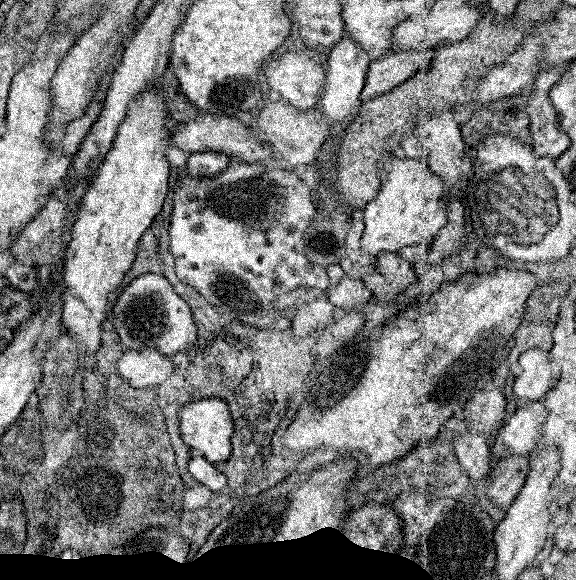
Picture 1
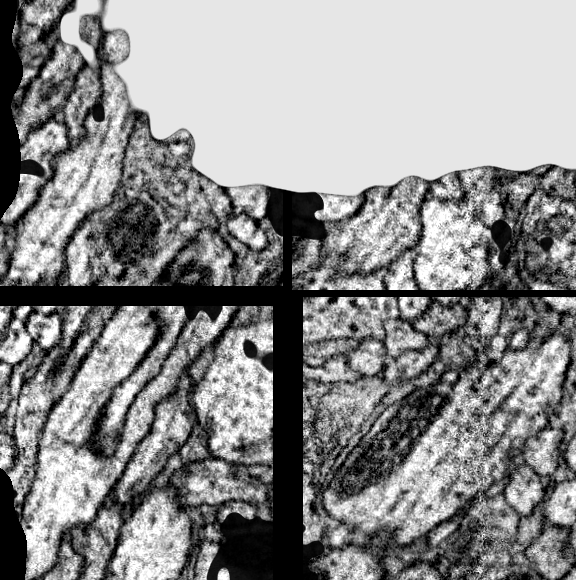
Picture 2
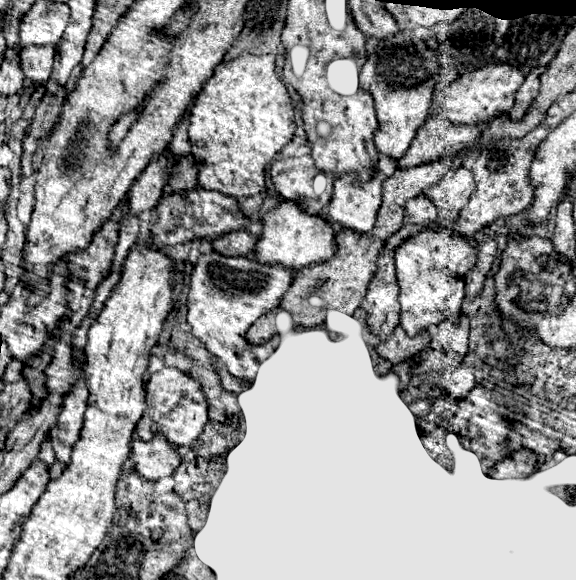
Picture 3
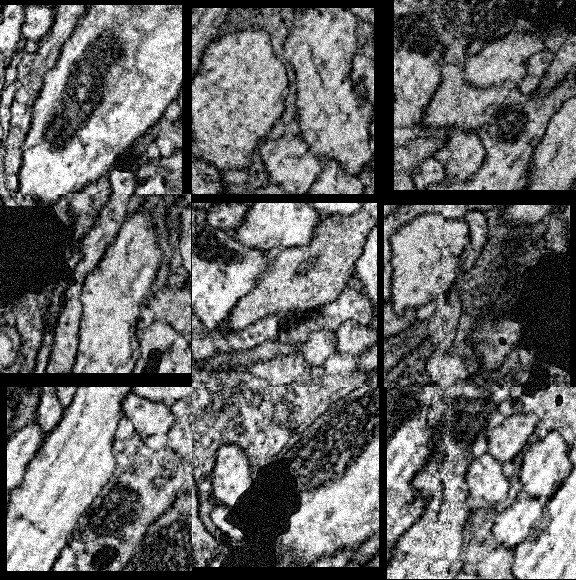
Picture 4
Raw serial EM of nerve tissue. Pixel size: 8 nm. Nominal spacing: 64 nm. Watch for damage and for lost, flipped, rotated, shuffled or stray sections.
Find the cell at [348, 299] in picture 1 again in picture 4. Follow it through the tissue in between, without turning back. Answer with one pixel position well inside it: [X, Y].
[354, 339]

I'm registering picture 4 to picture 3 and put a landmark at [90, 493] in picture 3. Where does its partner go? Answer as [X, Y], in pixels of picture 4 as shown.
[90, 446]

